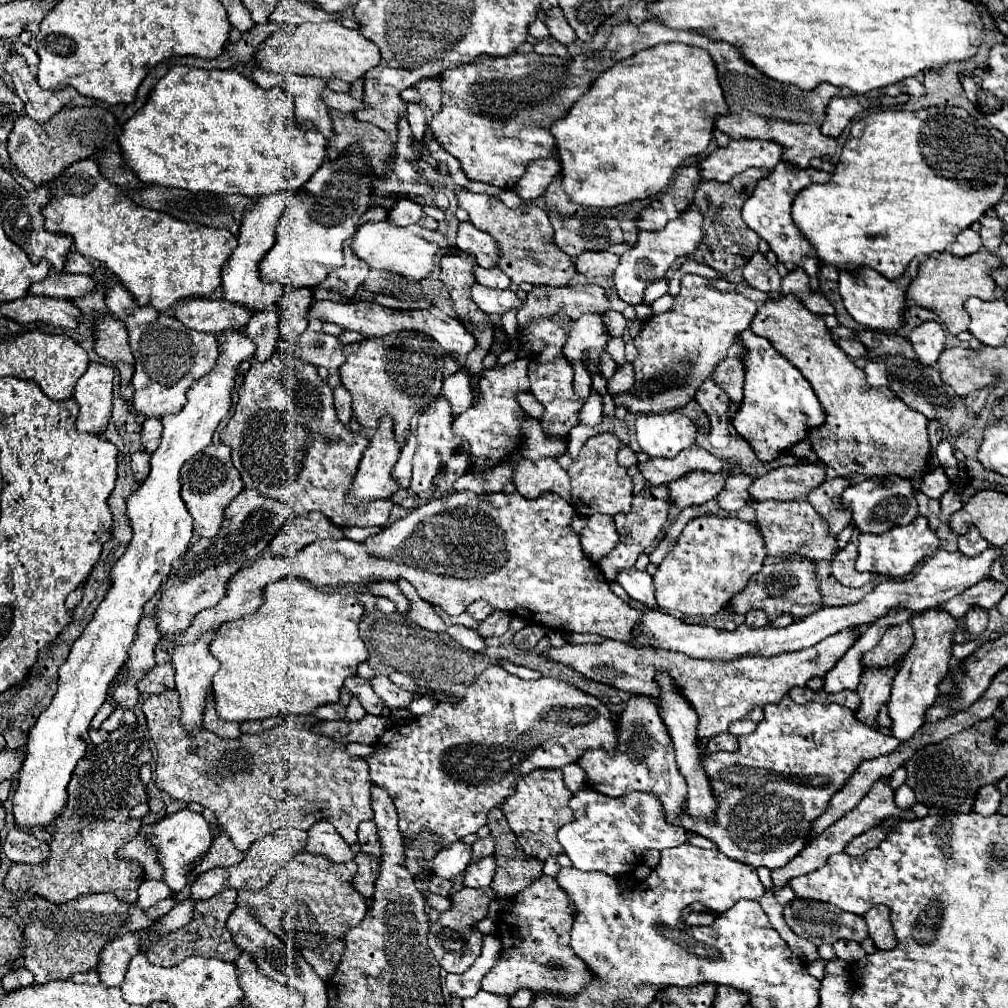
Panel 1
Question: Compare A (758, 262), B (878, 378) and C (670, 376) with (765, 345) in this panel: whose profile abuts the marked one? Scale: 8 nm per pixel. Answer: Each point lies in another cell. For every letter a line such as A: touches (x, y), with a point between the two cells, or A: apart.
A: apart
B: apart
C: touches (741, 332)

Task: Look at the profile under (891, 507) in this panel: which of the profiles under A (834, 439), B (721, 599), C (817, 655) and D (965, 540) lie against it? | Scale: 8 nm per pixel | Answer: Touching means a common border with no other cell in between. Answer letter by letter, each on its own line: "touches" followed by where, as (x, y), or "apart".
A: touches (901, 477)
B: apart
C: apart
D: apart

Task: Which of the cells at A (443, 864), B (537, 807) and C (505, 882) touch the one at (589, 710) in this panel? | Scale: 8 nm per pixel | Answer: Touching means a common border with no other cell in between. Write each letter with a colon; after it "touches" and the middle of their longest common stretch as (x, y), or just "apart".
A: touches (450, 845)
B: touches (527, 774)
C: touches (488, 813)

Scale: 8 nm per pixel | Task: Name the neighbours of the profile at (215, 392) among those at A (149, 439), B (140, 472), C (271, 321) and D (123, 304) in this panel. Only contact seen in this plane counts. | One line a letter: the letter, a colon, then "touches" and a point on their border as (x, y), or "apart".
A: touches (159, 438)
B: touches (149, 468)
C: touches (250, 340)
D: touches (196, 381)

